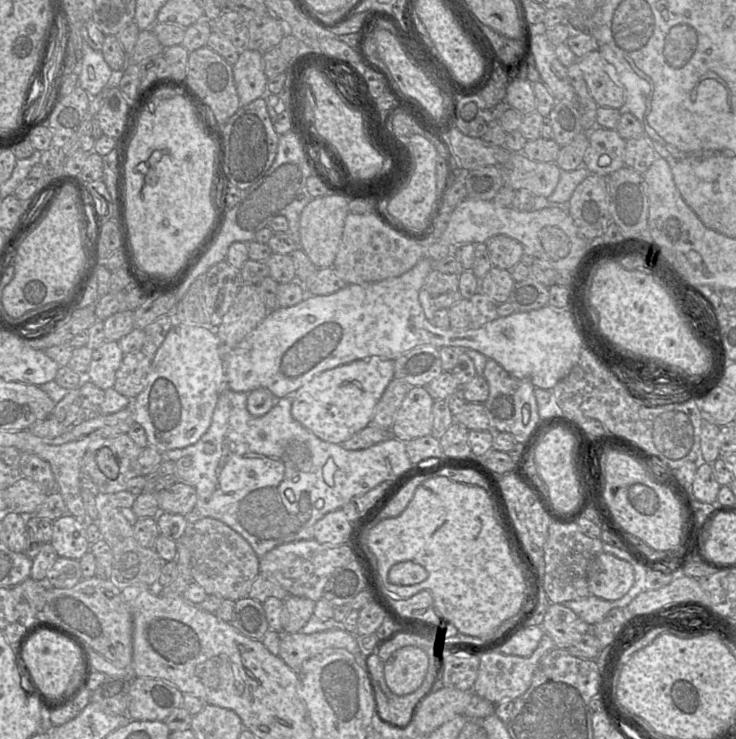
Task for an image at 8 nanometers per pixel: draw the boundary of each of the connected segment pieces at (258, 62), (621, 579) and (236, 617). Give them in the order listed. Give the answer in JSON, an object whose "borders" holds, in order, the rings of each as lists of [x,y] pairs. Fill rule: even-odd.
{"borders":[[[[243,49],[239,51],[239,58],[237,62],[232,65],[232,70],[239,101],[241,106],[243,106],[260,97],[264,97],[264,95],[268,92],[266,86],[268,78],[264,73],[262,53],[250,49]]],[[[600,553],[588,572],[589,593],[614,601],[622,598],[634,583],[632,565],[608,553]]],[[[248,597],[235,601],[231,623],[242,635],[261,640],[269,629],[262,603]]]]}

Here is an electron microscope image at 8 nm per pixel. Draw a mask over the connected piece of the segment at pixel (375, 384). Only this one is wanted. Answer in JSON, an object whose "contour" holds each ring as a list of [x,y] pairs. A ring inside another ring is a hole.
{"contour":[[[372,356],[324,371],[292,395],[295,420],[323,441],[341,444],[372,424],[376,405],[394,378],[394,360]]]}

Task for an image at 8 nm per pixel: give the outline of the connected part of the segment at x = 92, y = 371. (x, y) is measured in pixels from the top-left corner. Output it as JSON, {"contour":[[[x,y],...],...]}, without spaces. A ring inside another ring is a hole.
{"contour":[[[105,341],[93,350],[92,360],[85,379],[91,381],[102,390],[114,386],[116,372],[120,367],[124,353],[118,341]]]}

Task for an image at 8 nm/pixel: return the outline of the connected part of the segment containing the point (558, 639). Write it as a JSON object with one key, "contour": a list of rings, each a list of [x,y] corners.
{"contour":[[[563,604],[549,605],[542,628],[556,648],[568,649],[577,643],[589,630],[589,625]]]}

